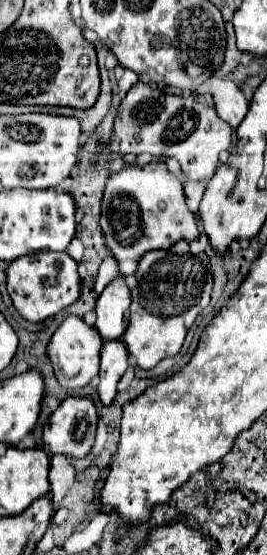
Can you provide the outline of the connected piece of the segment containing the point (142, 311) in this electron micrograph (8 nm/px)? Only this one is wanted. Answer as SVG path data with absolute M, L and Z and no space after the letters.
M178 240L170 250L152 250L142 256L136 270L136 286L132 288L130 326L124 334L126 348L136 360L136 366L150 370L160 360L180 352L186 332L210 304L212 284L208 256L204 252L192 254L186 240Z

